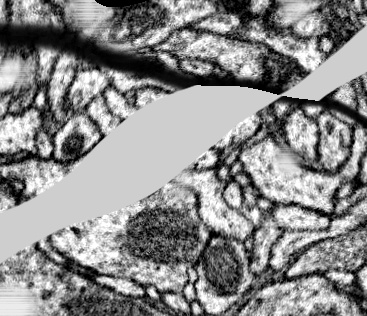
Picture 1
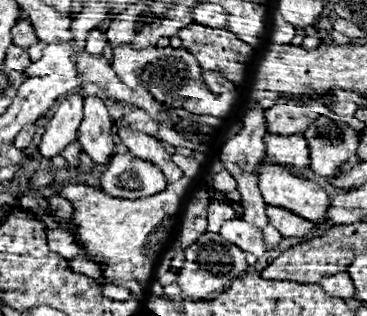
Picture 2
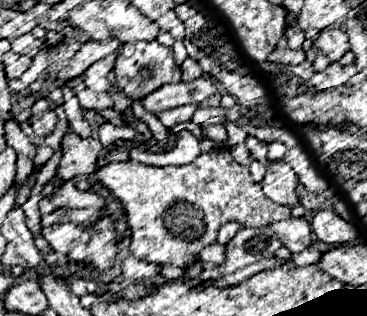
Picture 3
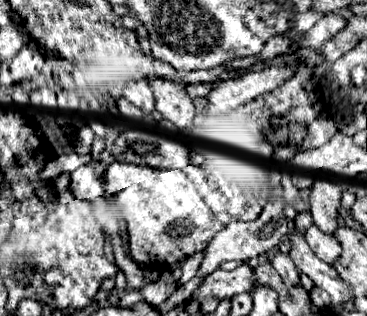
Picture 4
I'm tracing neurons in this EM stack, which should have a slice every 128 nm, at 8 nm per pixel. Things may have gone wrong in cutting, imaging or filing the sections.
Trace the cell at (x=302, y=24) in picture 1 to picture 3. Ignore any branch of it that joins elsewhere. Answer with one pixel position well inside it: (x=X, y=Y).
(x=321, y=11)

